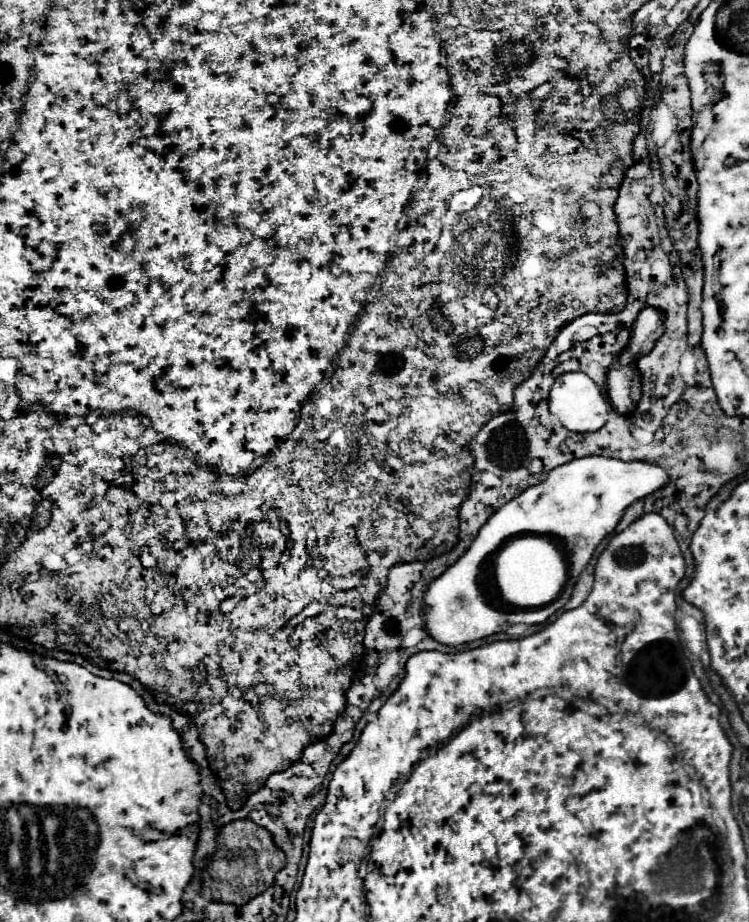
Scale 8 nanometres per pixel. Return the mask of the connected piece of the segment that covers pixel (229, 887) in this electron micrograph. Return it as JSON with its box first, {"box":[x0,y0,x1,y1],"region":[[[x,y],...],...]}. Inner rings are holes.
{"box":[203,818,285,906],"region":[[[247,818],[235,820],[217,830],[217,850],[215,854],[211,854],[211,864],[205,870],[203,886],[205,890],[209,888],[211,900],[243,906],[257,894],[265,892],[273,884],[275,874],[283,866],[285,866],[285,854],[281,848],[275,846],[273,836],[265,828],[257,826]],[[207,878],[211,882],[207,882]]]}

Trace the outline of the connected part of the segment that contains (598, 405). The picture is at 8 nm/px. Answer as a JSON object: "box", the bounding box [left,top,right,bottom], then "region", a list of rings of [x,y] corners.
{"box":[549,372,609,432],"region":[[[583,372],[561,374],[549,392],[549,412],[571,432],[595,432],[605,426],[609,404],[597,384]]]}

